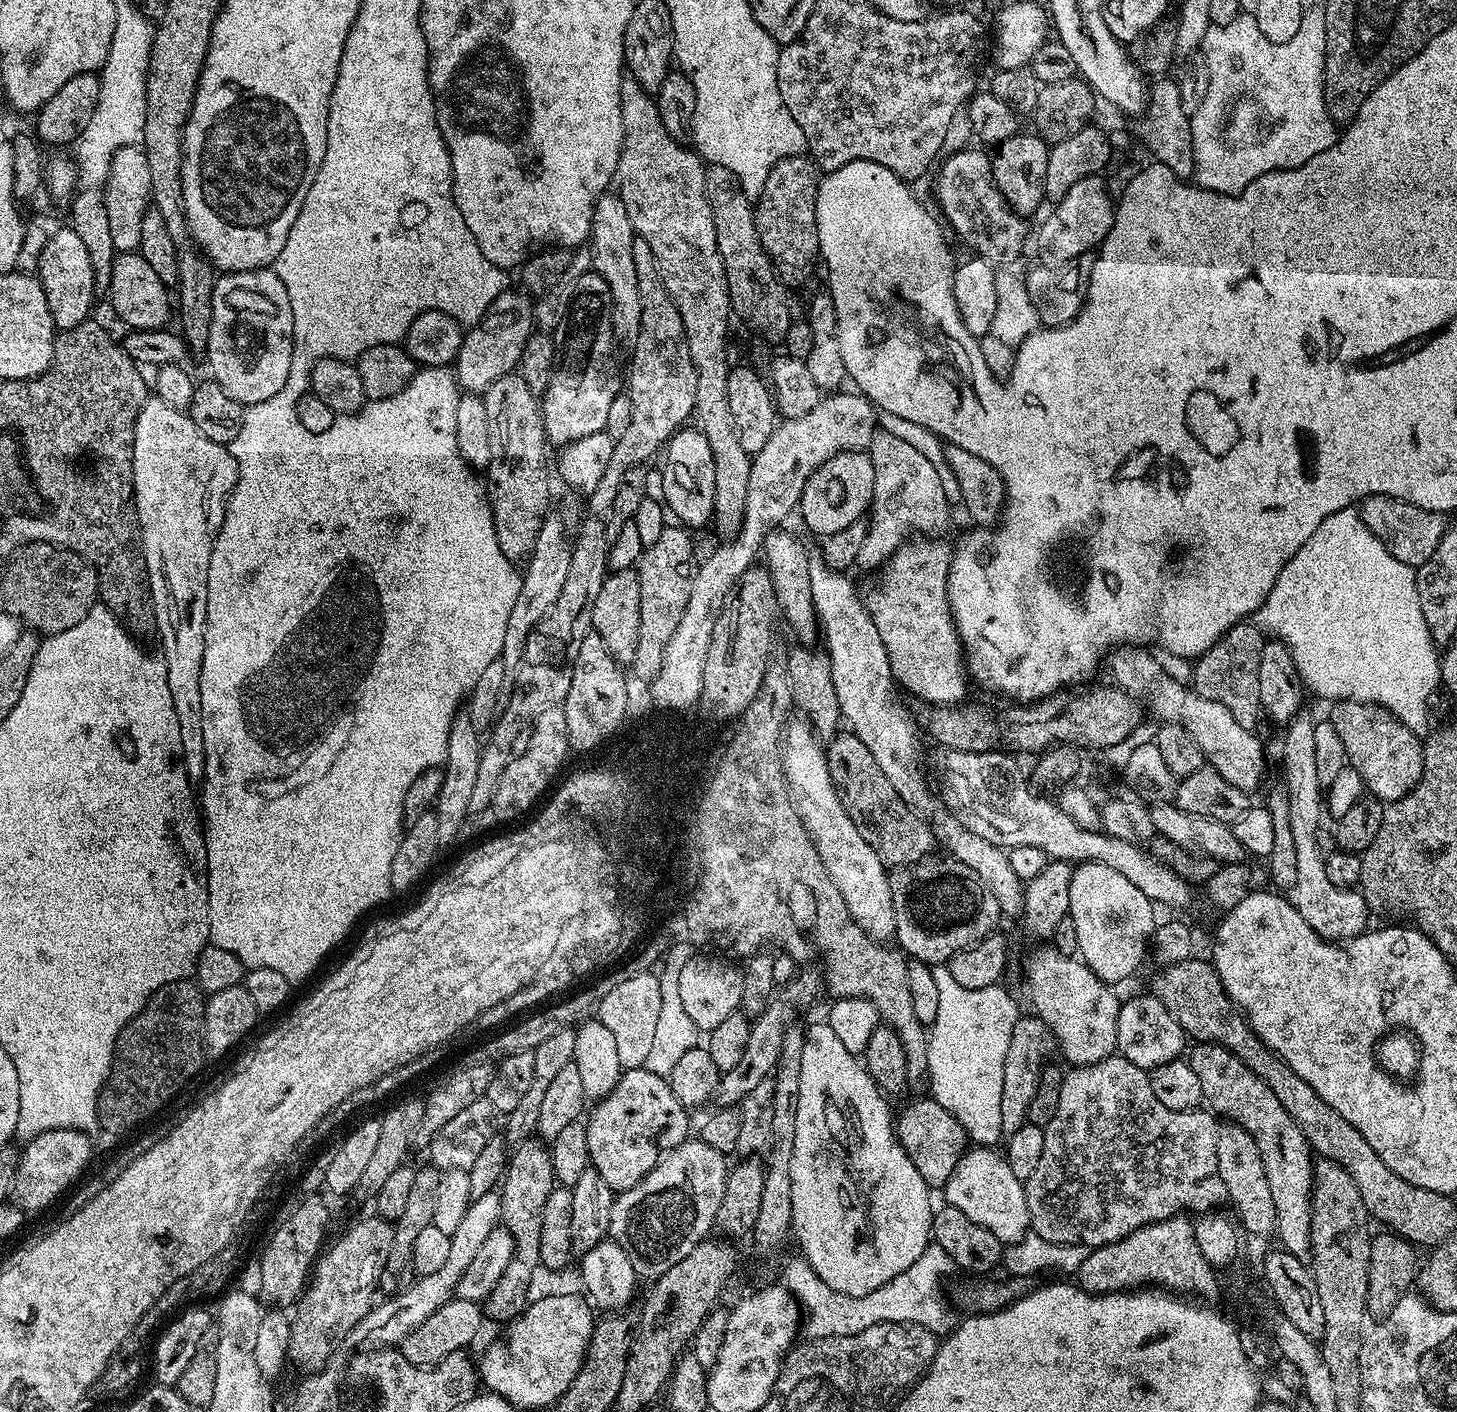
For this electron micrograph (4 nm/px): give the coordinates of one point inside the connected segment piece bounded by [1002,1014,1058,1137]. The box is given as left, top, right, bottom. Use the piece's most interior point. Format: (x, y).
(1031, 1043)

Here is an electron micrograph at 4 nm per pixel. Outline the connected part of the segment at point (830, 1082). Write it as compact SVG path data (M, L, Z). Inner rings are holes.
M827 1022L812 1024L804 1032L800 1082L794 1156L790 1163L790 1195L793 1203L791 1235L794 1240L796 1236L797 1242L800 1243L799 1255L808 1261L814 1274L818 1274L818 1278L822 1278L822 1282L826 1282L826 1286L830 1286L830 1290L838 1290L838 1294L846 1294L847 1296L865 1296L878 1290L878 1286L886 1286L886 1282L898 1278L898 1274L910 1270L910 1266L914 1266L914 1262L918 1262L920 1255L928 1250L934 1215L933 1193L930 1191L928 1183L922 1178L922 1174L918 1174L914 1162L910 1162L904 1147L900 1145L900 1139L896 1137L894 1112L888 1109L887 1102L889 1103L889 1101L876 1087L876 1083L869 1078L867 1068L853 1052L846 1050L846 1046L842 1046L842 1041L834 1035L834 1030L830 1030Z

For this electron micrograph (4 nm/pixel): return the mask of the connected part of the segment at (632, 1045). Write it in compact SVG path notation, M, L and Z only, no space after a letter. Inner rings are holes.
M655 971L634 974L634 978L626 978L602 998L602 1006L598 1019L611 1036L618 1049L618 1062L621 1069L642 1068L654 1043L654 1033L658 1022L658 1010L662 1007L662 990L660 977Z

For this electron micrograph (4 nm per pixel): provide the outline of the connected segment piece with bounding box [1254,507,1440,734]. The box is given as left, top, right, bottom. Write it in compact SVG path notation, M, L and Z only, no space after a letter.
M1355 507L1330 514L1318 530L1286 562L1274 582L1274 590L1262 602L1254 623L1269 637L1281 640L1294 658L1294 666L1309 693L1327 702L1353 700L1382 706L1414 733L1429 731L1430 705L1440 684L1440 656L1430 638L1422 606L1418 602L1416 569L1398 562L1362 522Z

